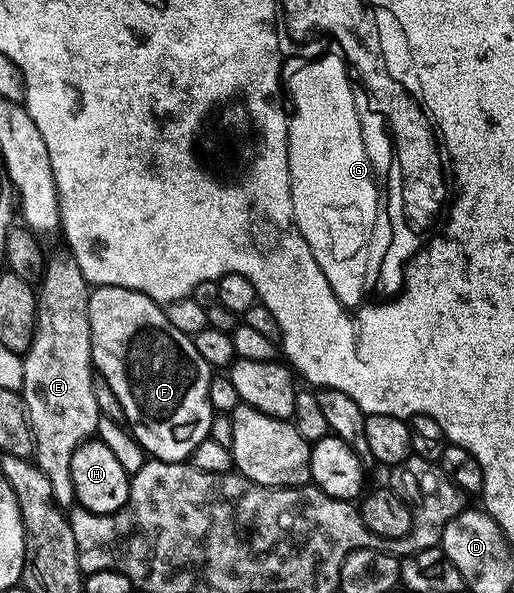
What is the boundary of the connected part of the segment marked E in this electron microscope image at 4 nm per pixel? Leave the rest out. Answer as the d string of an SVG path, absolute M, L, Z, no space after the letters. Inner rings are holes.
M59 246L49 251L44 278L39 281L36 298L36 333L24 357L22 395L32 427L34 462L50 478L56 503L68 506L74 500L70 478L70 458L85 440L96 436L101 415L94 399L94 365L90 338L90 285L82 274L74 254Z

